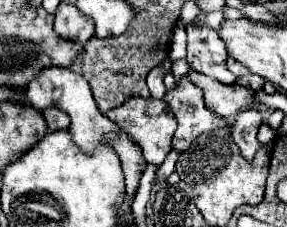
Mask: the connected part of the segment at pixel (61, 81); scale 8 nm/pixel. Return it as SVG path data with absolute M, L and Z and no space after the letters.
M66 67L42 69L28 83L26 97L28 97L30 105L34 109L38 109L38 111L44 111L48 107L58 107L58 109L66 111L70 115L70 119L72 119L68 131L70 131L74 143L78 143L84 151L92 151L98 143L104 143L104 135L106 133L120 133L120 127L116 127L116 123L112 123L104 113L98 111L88 81L80 73L74 73L74 71L66 69Z

